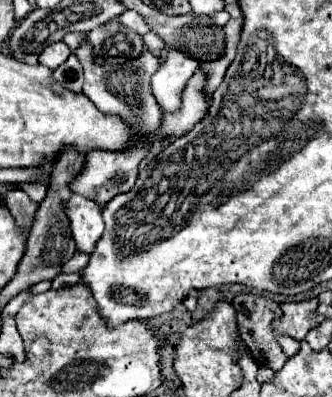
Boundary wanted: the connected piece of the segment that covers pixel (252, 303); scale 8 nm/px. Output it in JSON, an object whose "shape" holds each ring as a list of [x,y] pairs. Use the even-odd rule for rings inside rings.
{"shape":[[[236,294],[232,304],[236,308],[240,336],[246,342],[258,366],[280,370],[288,356],[276,344],[276,338],[270,326],[274,318],[282,316],[280,304],[258,294]]]}

